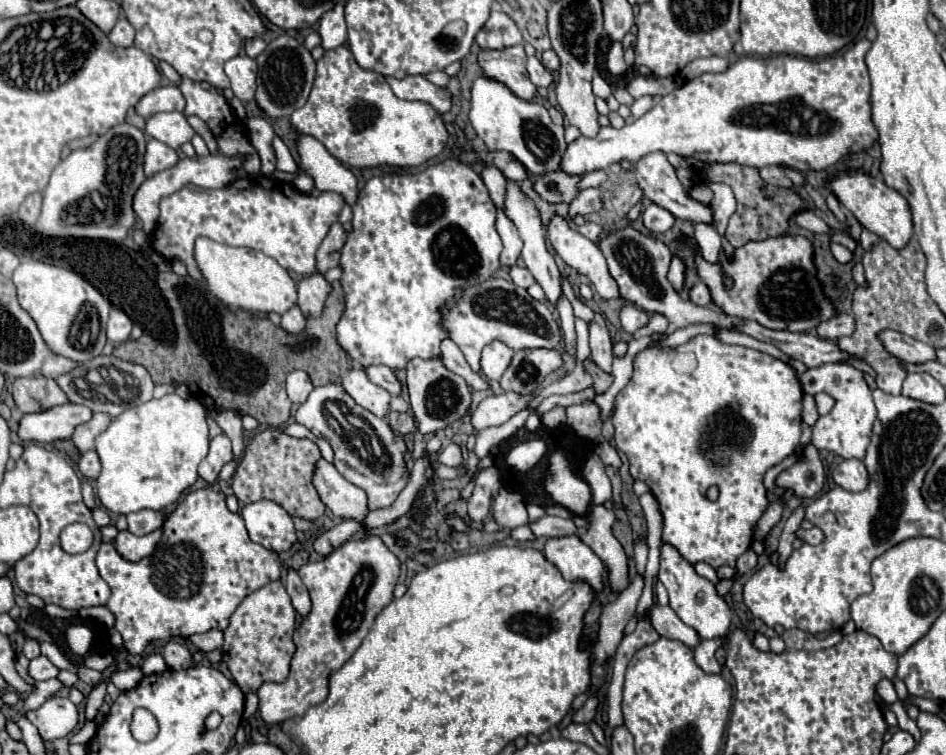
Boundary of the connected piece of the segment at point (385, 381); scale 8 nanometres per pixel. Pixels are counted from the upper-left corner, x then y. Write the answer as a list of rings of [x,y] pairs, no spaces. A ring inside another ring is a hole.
[[[367,365],[363,369],[365,369],[367,377],[375,385],[387,389],[391,395],[399,395],[401,393],[401,383],[399,383],[399,379],[395,377],[395,373],[389,367],[385,367],[385,365]]]

